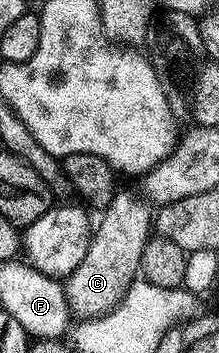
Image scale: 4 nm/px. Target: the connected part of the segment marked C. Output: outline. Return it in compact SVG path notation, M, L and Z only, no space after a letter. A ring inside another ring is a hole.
M124 191L114 194L100 217L102 219L98 227L96 224L87 253L79 267L75 267L75 271L64 282L70 314L77 319L102 317L125 298L131 283L138 280L143 247L153 229L150 206L138 196L133 197Z

